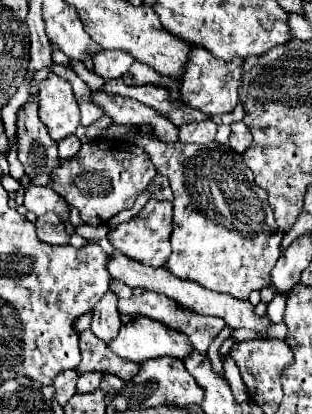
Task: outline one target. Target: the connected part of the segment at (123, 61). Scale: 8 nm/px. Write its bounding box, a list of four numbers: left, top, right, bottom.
[93,50,135,80]

